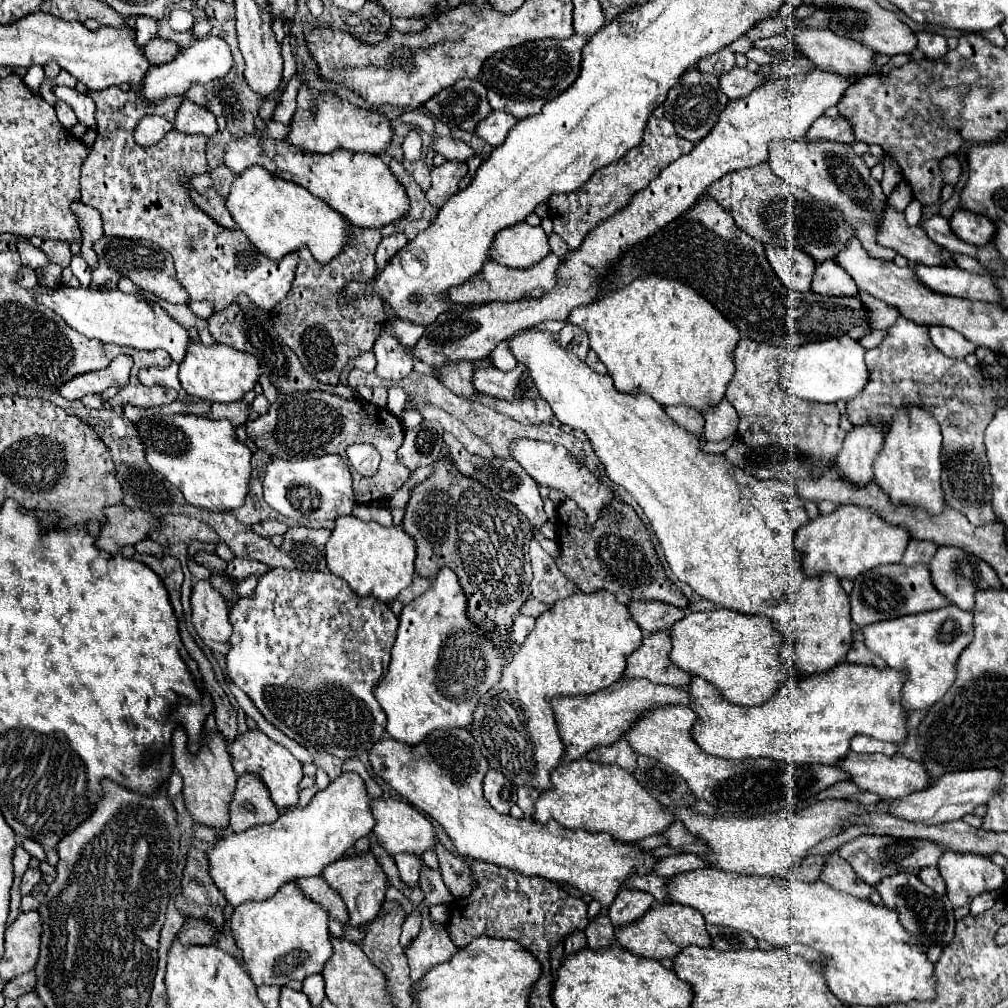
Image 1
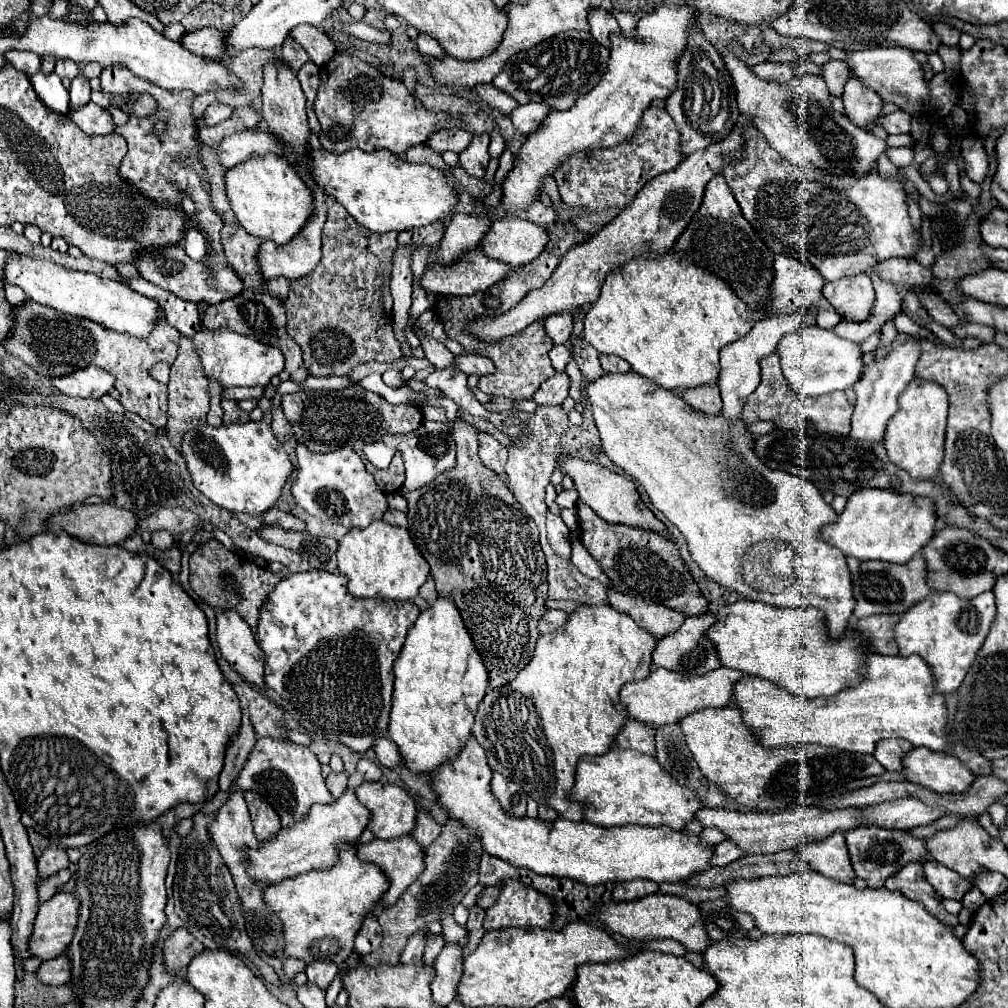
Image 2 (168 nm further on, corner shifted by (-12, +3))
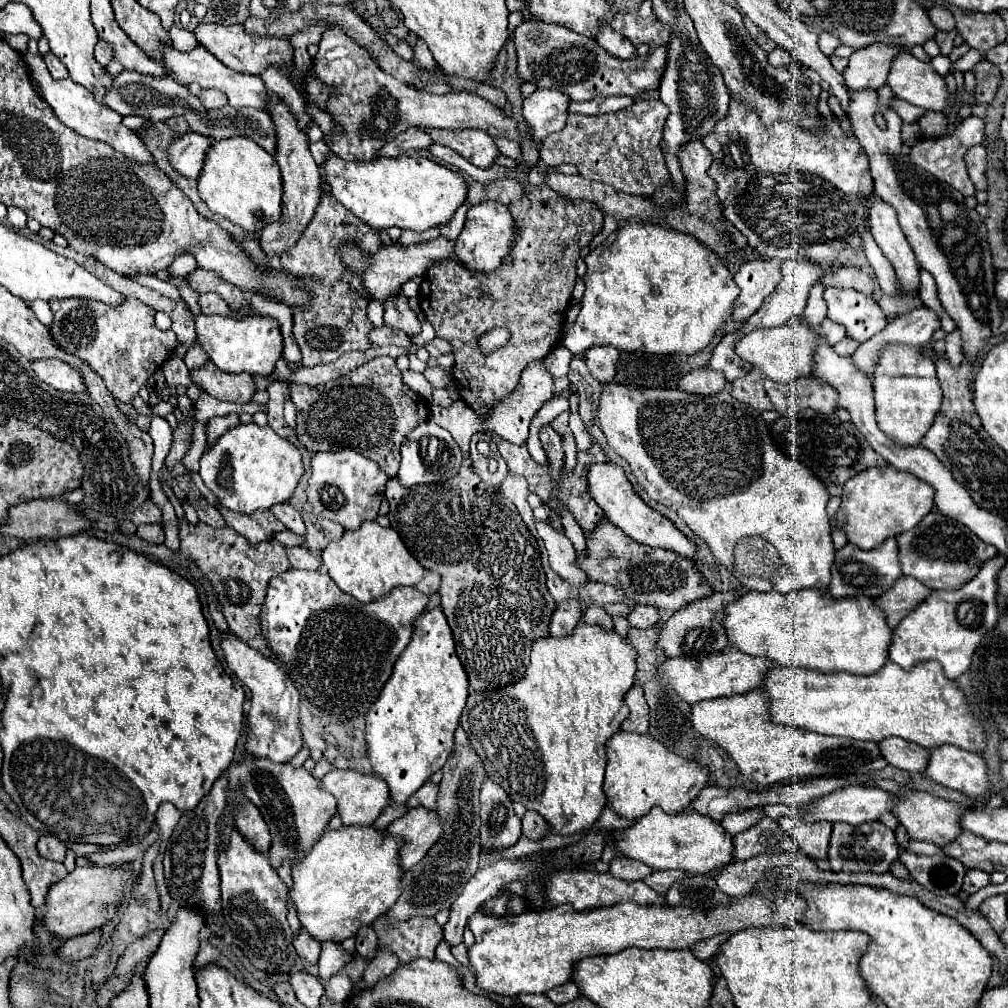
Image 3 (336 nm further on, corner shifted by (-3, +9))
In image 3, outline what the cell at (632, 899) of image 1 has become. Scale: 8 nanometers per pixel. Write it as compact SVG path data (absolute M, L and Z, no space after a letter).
M615 856L611 860L611 874L617 876L617 878L623 878L623 880L643 880L651 872L653 870L647 864L643 864L639 860L633 860L633 858Z

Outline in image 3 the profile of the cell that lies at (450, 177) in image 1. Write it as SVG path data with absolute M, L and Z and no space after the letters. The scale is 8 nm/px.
M417 126L421 132L429 134L435 144L453 148L457 154L467 158L471 164L479 168L493 166L495 158L501 154L495 140L483 130L435 130L427 126Z

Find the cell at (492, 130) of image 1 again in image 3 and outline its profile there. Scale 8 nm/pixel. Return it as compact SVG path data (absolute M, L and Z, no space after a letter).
M539 88L523 100L523 118L531 126L531 132L539 146L547 134L557 132L565 126L569 102L571 100L567 94L549 88Z

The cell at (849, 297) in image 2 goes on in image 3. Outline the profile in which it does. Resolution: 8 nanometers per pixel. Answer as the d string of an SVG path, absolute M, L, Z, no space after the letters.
M825 290L825 302L829 306L827 316L847 330L847 336L857 342L867 342L887 326L887 318L879 304L855 290Z

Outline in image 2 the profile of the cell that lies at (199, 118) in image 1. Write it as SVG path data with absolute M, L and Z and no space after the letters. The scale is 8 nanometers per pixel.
M210 104L204 112L204 124L206 126L216 126L222 120L228 120L232 114L232 108L226 104Z

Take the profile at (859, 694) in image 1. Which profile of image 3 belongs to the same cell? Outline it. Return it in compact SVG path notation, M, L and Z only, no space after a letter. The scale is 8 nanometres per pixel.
M887 660L887 664L881 670L867 676L857 676L849 672L823 674L819 670L775 666L767 672L765 690L769 692L771 716L777 724L797 724L819 734L845 736L855 740L873 740L873 742L881 742L883 738L889 736L899 736L909 742L921 744L929 750L943 744L955 744L969 752L985 752L987 748L985 728L981 720L971 714L965 694L959 690L955 680L949 680L943 674L941 664L935 660L921 662L913 670L901 670L901 666Z

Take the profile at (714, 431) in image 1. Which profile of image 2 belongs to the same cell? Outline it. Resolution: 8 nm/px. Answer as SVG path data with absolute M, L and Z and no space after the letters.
M802 310L794 312L794 314L786 314L786 316L774 316L774 318L762 318L752 326L752 332L748 336L744 336L744 340L738 340L730 346L726 346L722 350L722 358L720 358L720 378L718 378L718 388L720 388L720 396L724 402L722 408L722 416L730 422L738 422L742 420L742 410L746 404L746 398L756 390L756 386L760 384L760 358L772 354L780 342L780 338L788 332L794 332L802 326Z

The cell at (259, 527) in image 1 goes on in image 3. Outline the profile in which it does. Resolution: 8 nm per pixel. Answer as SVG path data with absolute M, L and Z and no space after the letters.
M277 504L271 508L271 512L295 534L305 534L305 524L303 518L299 514L299 510L295 510L291 504Z

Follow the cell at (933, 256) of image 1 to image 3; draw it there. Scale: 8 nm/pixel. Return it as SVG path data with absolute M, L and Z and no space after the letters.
M731 96L727 116L715 124L713 132L703 138L703 144L713 156L707 174L717 184L717 198L723 216L747 236L749 246L755 252L777 260L785 260L791 254L803 254L833 270L833 260L845 246L861 248L861 230L865 224L861 218L863 198L873 190L873 180L865 150L861 150L861 144L853 134L847 134L841 128L839 118L823 118L821 124L825 132L819 134L815 130L805 130L795 120L763 124L757 112Z

